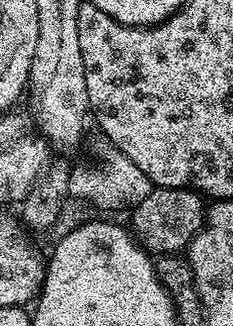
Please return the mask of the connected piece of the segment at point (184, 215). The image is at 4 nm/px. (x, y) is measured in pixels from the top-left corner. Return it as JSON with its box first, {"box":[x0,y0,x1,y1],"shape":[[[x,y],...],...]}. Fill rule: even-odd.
{"box":[130,186,206,256],"shape":[[[157,186],[138,205],[131,207],[130,229],[137,242],[153,256],[183,251],[206,221],[205,195],[183,186]]]}

